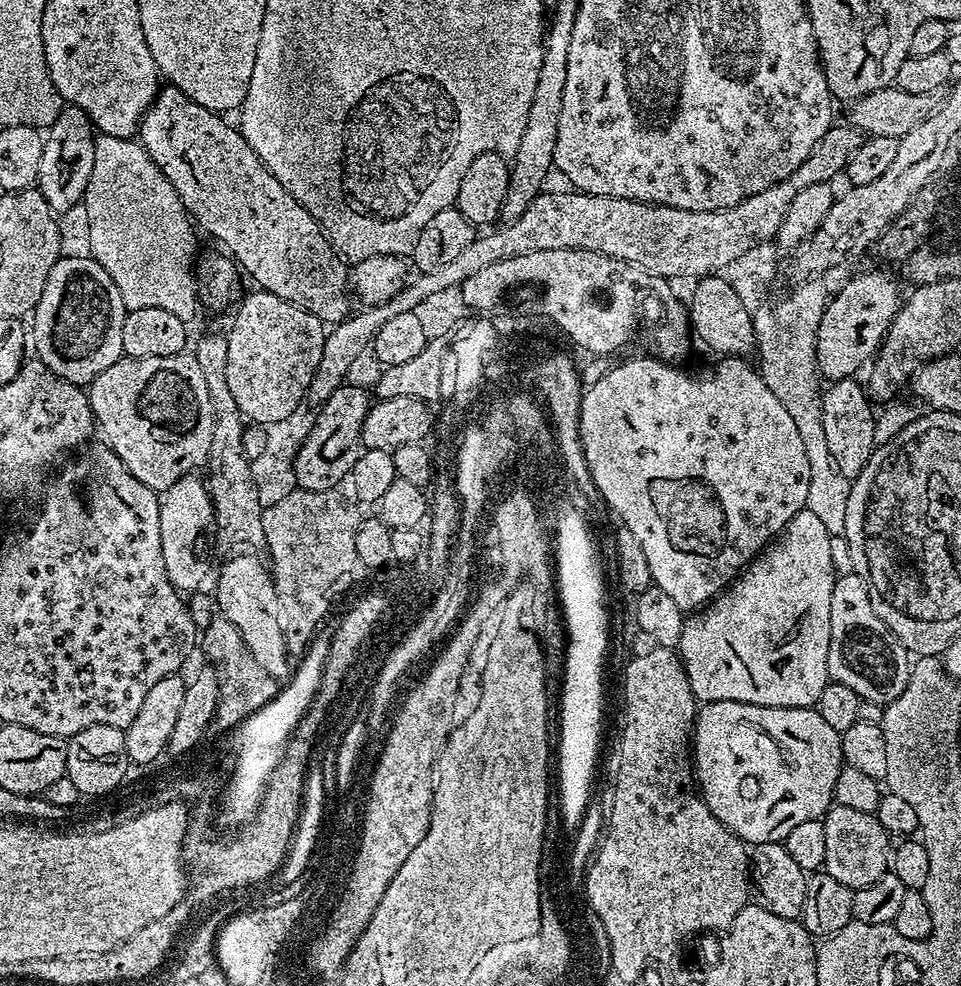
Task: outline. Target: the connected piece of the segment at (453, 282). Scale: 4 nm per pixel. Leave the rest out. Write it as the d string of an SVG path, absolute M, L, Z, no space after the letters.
M834 124L816 143L806 161L785 180L748 196L733 207L720 208L718 211L688 211L617 196L590 195L575 190L546 190L536 196L522 215L501 225L504 227L498 226L487 231L490 233L486 235L477 235L453 261L436 267L434 271L417 273L394 298L387 300L388 312L394 312L396 317L414 312L425 298L445 288L463 284L466 278L483 267L534 250L588 249L637 264L653 276L661 276L665 280L676 276L690 276L696 280L719 273L746 254L755 253L760 244L770 243L774 232L785 220L796 194L808 186L829 183L839 173L841 175L863 139L863 133L852 125Z

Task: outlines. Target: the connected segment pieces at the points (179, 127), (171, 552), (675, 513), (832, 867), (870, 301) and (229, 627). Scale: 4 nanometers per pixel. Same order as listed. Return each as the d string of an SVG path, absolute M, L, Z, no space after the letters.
M164 86L140 119L138 140L158 170L162 170L170 186L174 186L189 217L199 227L201 224L214 239L224 243L223 251L245 273L248 271L252 275L256 283L253 285L270 294L278 294L278 298L286 298L286 302L294 302L294 306L314 314L325 325L342 323L350 315L348 296L344 293L344 287L350 284L350 272L345 261L333 248L316 219L286 191L274 174L270 174L258 154L254 154L239 127L232 125L231 128L224 120L227 119L221 113L206 110L204 106L198 106L198 102L186 98L182 90Z
M199 475L183 476L174 486L170 486L162 493L158 526L162 534L162 562L166 562L166 574L170 582L181 594L199 592L205 587L204 579L208 576L208 560L204 557L204 531L214 524L214 509L212 497L208 494L207 483L199 480Z
M721 357L712 370L698 376L683 372L680 366L659 358L652 360L628 360L612 368L601 380L596 380L583 393L581 402L581 441L584 443L582 456L589 466L594 488L604 495L604 500L620 515L620 524L638 538L650 562L650 574L655 587L666 590L674 602L685 610L696 610L720 595L729 584L743 573L744 569L784 529L790 518L805 507L810 482L810 466L800 440L798 429L776 395L772 393L759 371L748 364L745 357Z
M833 803L822 819L826 830L826 858L823 871L828 872L830 878L838 878L842 886L855 890L878 882L878 878L882 878L884 873L889 871L890 833L873 813Z
M860 272L853 280L844 284L844 289L827 301L817 330L817 370L825 381L847 380L857 375L856 371L867 365L879 353L884 335L898 314L902 303L902 292L892 276L884 272Z
M212 620L208 628L203 629L202 648L203 644L205 654L213 660L209 661L218 669L220 677L220 701L216 707L214 724L217 729L231 730L276 697L278 680L277 677L266 674L266 670L254 662L254 654L250 654L242 634L229 620Z

